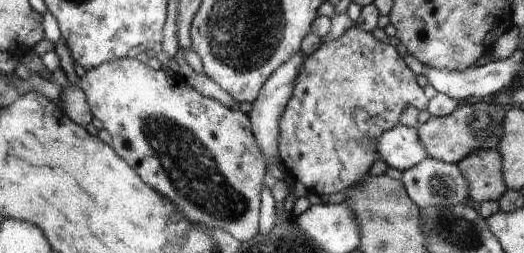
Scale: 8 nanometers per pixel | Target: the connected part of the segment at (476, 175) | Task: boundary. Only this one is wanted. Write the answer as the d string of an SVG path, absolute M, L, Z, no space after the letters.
M480 149L470 153L456 166L463 172L469 184L469 202L478 206L485 201L497 201L502 198L507 189L503 177L502 155L496 149Z

